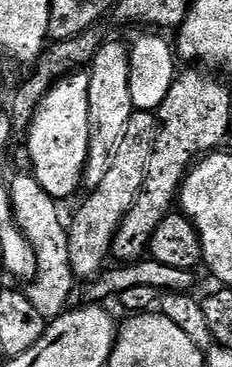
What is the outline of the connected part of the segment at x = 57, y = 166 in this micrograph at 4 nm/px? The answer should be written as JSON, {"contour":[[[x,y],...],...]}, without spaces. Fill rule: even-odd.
{"contour":[[[75,70],[61,77],[43,98],[24,136],[30,151],[30,164],[34,167],[34,179],[58,202],[64,202],[77,188],[83,187],[83,172],[90,149],[88,89],[90,77],[85,71]]]}

